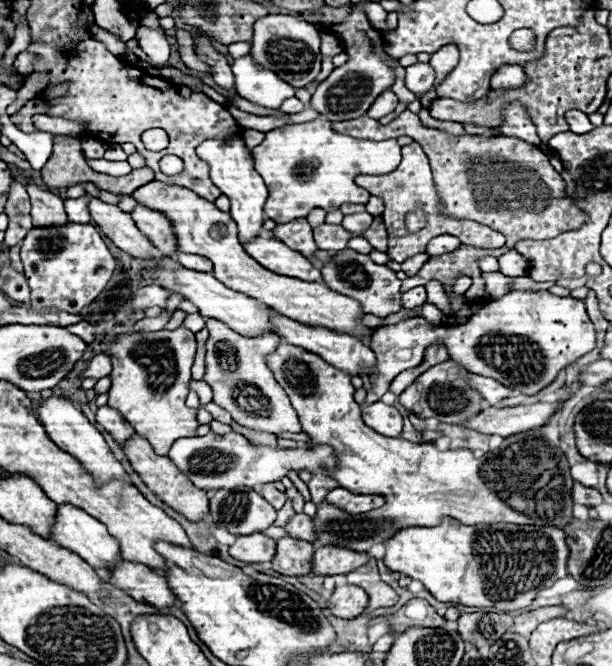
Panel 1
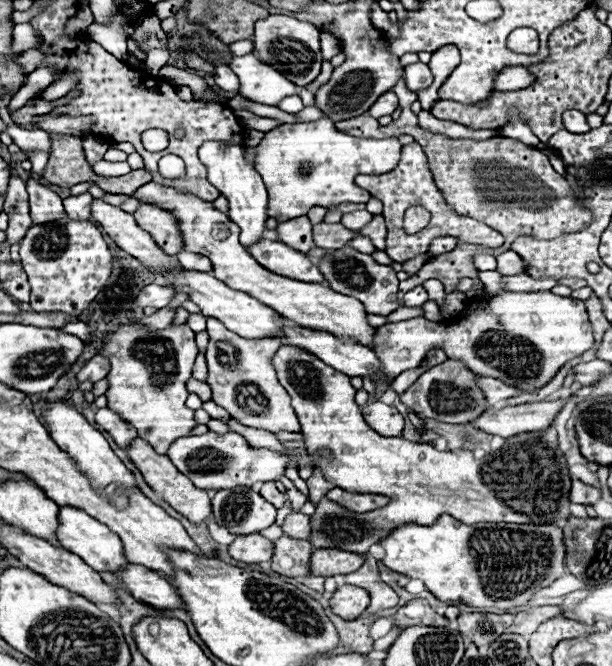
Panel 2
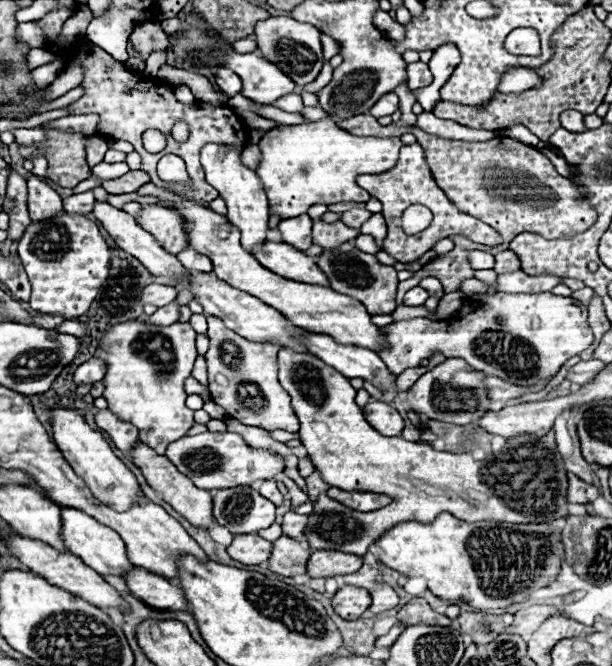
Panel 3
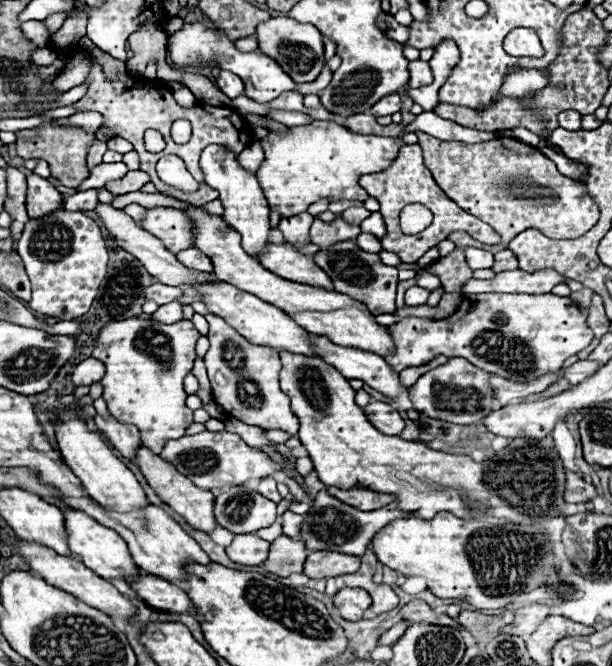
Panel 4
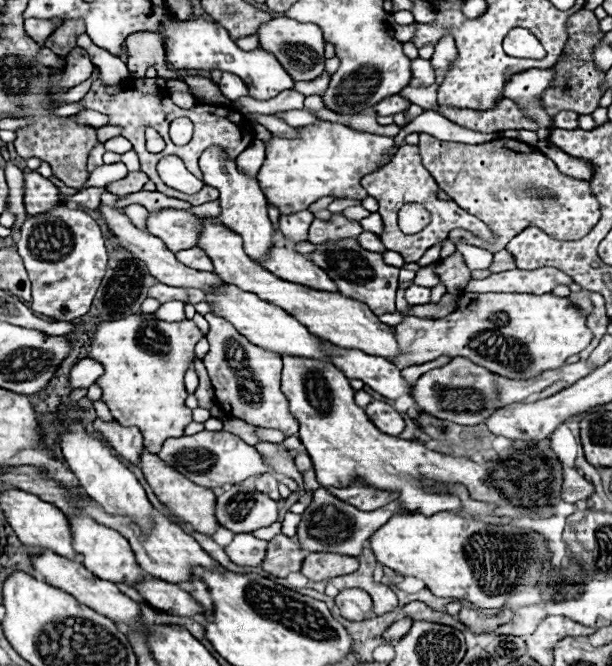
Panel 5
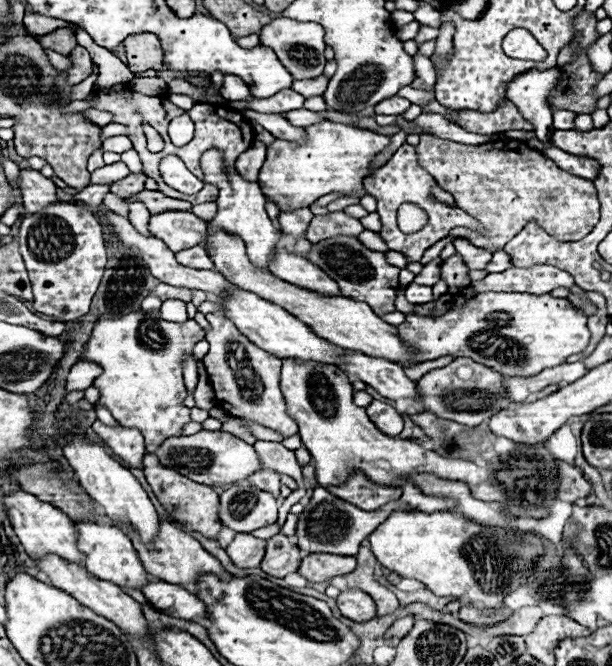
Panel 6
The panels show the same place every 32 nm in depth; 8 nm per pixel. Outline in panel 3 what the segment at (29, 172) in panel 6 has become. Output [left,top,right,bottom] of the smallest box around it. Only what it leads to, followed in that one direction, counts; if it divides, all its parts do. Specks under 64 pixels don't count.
[28,176,62,220]

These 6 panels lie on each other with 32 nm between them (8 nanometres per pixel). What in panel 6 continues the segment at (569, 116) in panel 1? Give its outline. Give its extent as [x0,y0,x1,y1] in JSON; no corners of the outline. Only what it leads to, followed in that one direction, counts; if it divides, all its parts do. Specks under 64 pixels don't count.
[554,110,576,130]

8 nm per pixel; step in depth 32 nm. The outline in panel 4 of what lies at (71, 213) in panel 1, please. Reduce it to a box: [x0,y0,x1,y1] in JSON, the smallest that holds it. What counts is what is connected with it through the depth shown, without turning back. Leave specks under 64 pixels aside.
[64,188,98,210]

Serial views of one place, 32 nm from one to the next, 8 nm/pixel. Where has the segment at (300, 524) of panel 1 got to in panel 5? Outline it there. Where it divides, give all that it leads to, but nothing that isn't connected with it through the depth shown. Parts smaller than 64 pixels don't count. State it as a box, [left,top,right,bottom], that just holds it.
[282,512,300,536]

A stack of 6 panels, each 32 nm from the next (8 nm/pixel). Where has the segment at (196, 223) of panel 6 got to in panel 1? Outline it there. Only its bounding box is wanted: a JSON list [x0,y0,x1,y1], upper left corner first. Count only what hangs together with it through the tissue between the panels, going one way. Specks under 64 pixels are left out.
[132,206,178,254]

